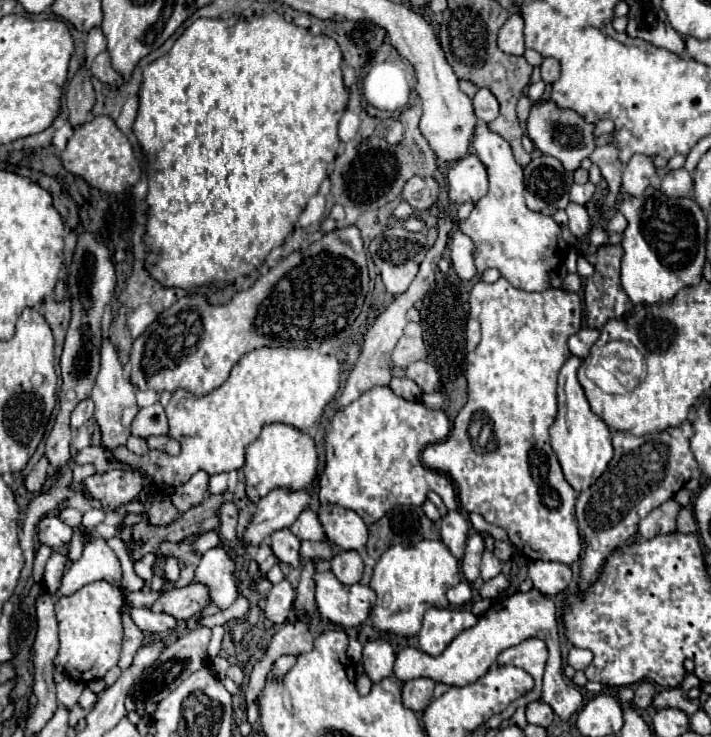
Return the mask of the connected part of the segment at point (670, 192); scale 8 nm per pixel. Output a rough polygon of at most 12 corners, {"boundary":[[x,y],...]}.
{"boundary":[[682,167],[670,171],[660,189],[668,197],[686,197],[692,175]]}

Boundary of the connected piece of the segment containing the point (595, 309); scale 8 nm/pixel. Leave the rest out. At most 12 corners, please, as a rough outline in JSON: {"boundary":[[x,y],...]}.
{"boundary":[[602,245],[584,287],[586,323],[602,329],[632,303],[620,285],[620,245]]}

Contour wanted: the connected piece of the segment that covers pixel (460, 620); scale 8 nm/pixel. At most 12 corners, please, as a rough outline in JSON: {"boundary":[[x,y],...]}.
{"boundary":[[428,609],[420,649],[440,655],[478,623],[468,609]]}

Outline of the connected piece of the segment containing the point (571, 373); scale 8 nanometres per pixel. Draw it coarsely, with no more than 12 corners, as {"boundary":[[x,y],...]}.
{"boundary":[[560,369],[550,443],[574,491],[588,489],[614,455],[608,425],[576,377]]}

